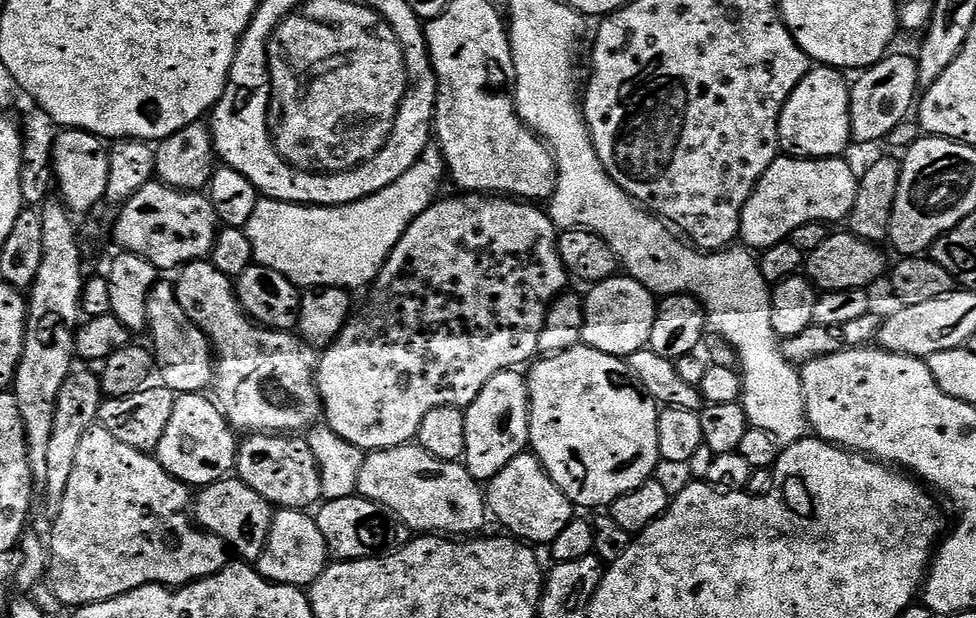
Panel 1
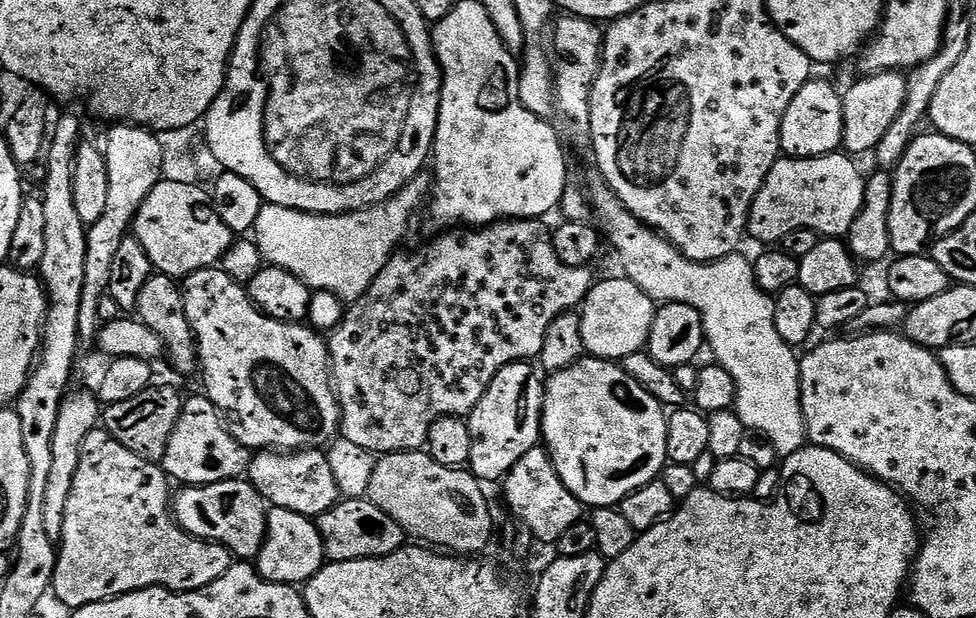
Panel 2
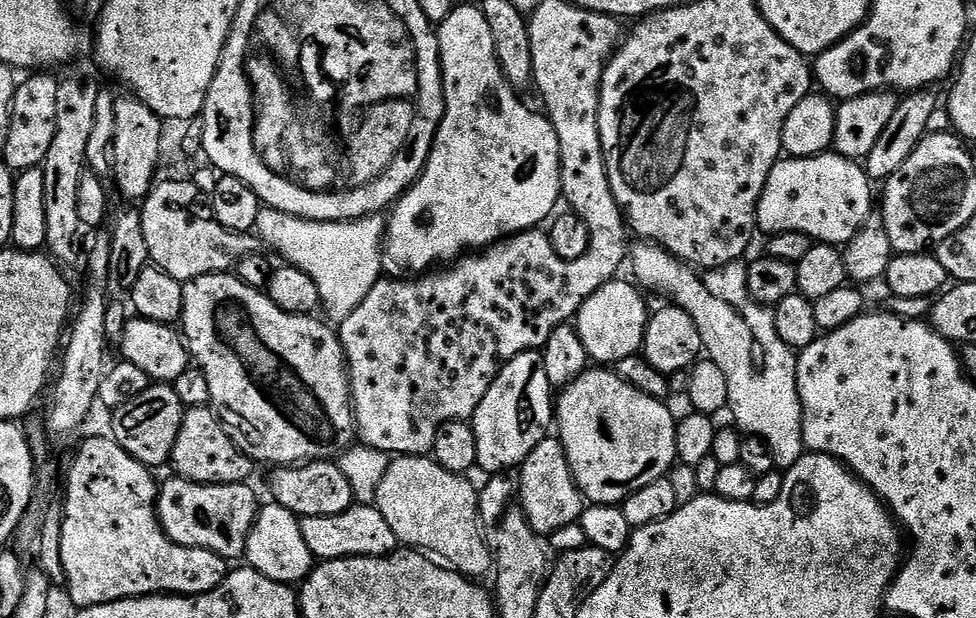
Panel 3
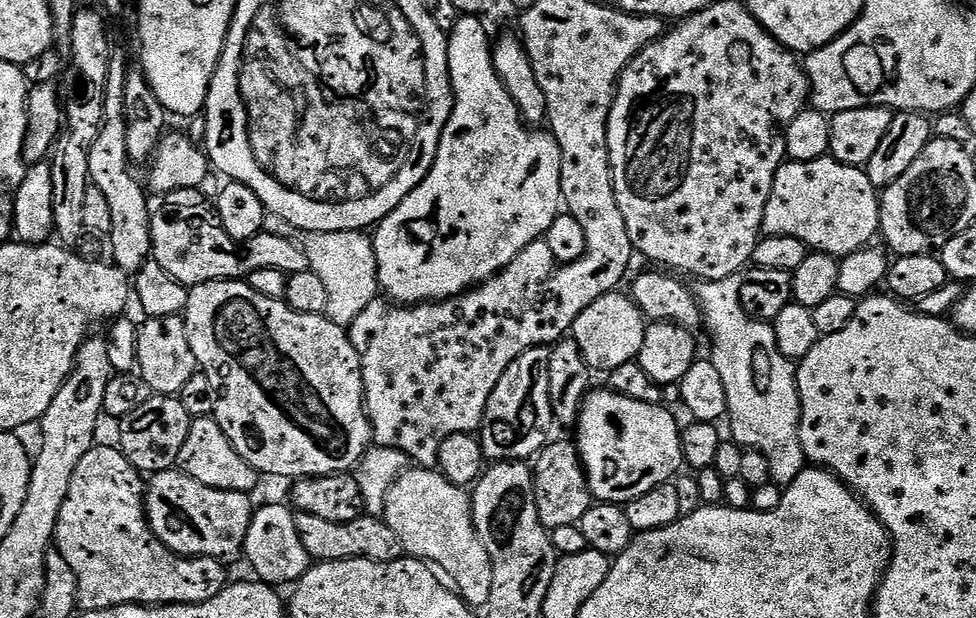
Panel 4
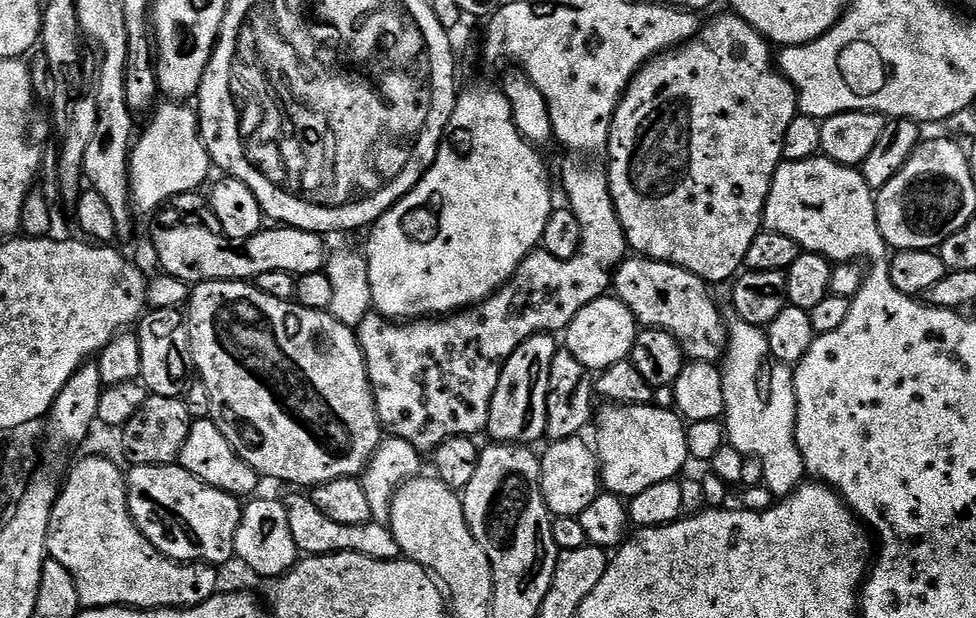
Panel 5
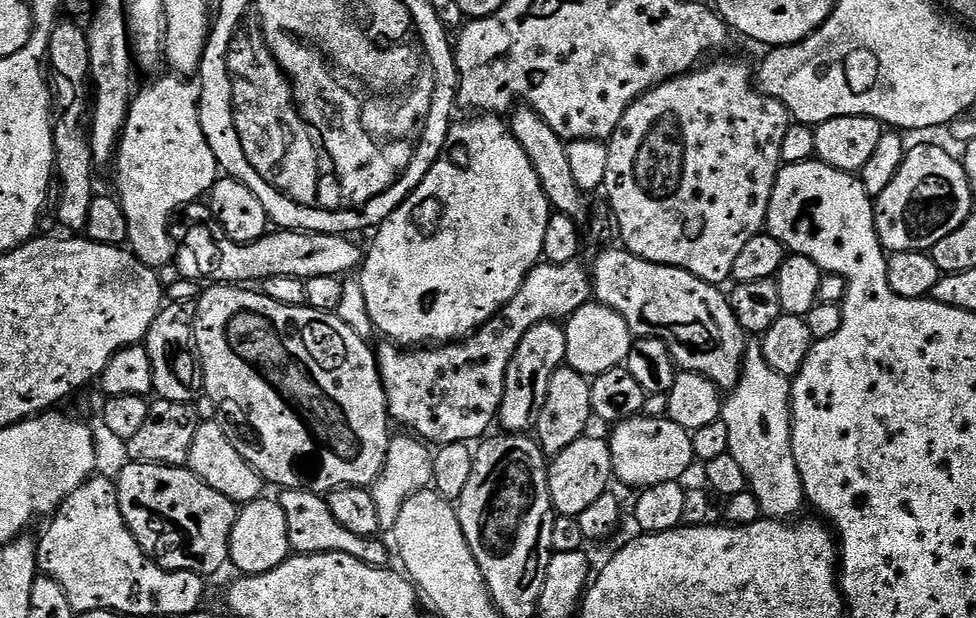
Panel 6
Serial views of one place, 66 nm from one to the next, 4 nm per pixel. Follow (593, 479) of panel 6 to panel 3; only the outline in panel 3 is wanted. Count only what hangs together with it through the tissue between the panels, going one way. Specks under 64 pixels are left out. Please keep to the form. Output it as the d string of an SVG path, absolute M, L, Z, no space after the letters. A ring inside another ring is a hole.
M546 438L538 442L534 450L530 450L530 454L518 469L518 495L528 524L541 538L550 538L554 530L562 530L562 526L570 526L579 521L586 501L574 482L570 462L559 439Z

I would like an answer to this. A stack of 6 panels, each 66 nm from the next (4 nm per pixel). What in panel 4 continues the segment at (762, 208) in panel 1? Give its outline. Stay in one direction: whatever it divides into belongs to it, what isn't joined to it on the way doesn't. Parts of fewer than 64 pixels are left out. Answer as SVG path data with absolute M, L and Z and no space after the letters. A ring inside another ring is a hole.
M831 155L821 160L798 162L793 160L781 164L770 190L770 198L764 211L763 231L769 236L789 236L808 244L813 252L825 252L827 256L843 258L860 248L869 247L880 232L880 196L870 182L863 167L855 168L833 160Z

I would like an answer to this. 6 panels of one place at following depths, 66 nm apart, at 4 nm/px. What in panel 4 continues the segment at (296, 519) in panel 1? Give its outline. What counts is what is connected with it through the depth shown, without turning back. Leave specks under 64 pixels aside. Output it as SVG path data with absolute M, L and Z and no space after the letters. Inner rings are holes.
M287 503L268 504L265 508L257 507L252 513L252 521L244 539L243 555L248 556L248 564L255 575L266 584L295 585L297 580L308 573L310 557L302 538L298 538L298 526L293 509Z

